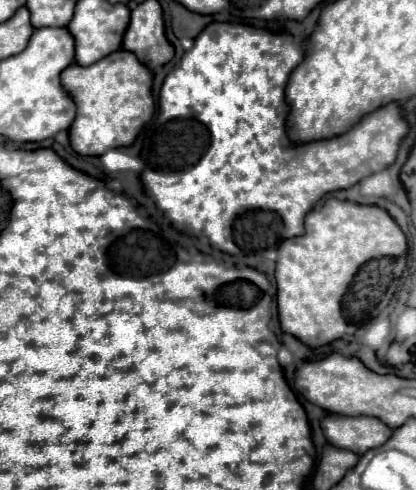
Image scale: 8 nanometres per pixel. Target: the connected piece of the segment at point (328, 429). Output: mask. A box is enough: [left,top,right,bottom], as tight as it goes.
[322,415,392,455]

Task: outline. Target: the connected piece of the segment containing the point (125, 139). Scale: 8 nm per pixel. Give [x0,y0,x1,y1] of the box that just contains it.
[62,49,156,155]

